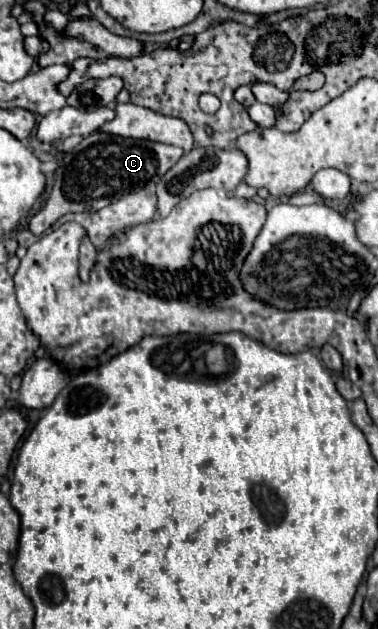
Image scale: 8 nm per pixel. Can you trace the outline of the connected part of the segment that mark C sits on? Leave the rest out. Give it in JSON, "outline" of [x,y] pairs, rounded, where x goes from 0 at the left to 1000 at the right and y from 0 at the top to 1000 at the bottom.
{"outline":[[[249,210],[228,216],[190,242],[169,248],[143,283],[143,296],[127,308],[116,331],[106,331],[74,353],[74,366],[90,375],[111,375],[159,343],[190,337],[254,337],[317,312],[354,305],[376,296],[413,296],[413,289],[476,254],[487,245],[471,232],[444,232],[397,223],[349,223]]]}

